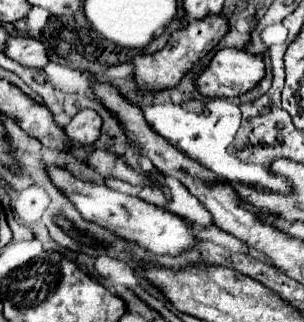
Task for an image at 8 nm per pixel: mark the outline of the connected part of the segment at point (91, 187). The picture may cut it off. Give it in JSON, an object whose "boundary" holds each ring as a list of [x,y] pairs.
{"boundary":[[[50,166],[48,174],[54,180],[54,184],[58,188],[62,188],[62,192],[76,204],[76,208],[80,210],[80,214],[86,220],[90,220],[102,228],[108,228],[122,238],[134,240],[154,254],[176,256],[176,254],[192,248],[194,242],[198,242],[198,238],[188,228],[188,222],[180,220],[180,216],[176,216],[174,212],[170,212],[166,208],[158,208],[150,202],[144,202],[138,196],[128,196],[122,192],[116,192],[116,190],[108,188],[106,184],[92,184],[92,182],[76,180],[70,172],[66,172],[62,168]]]}

